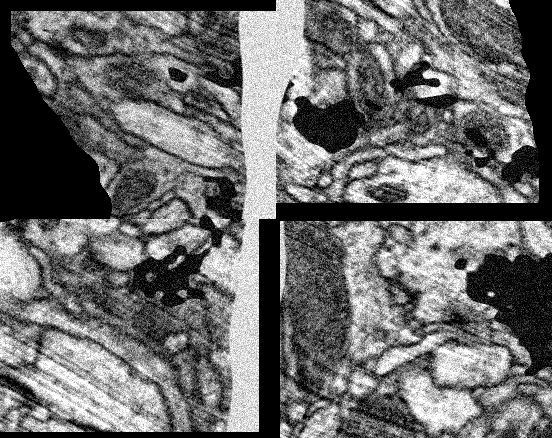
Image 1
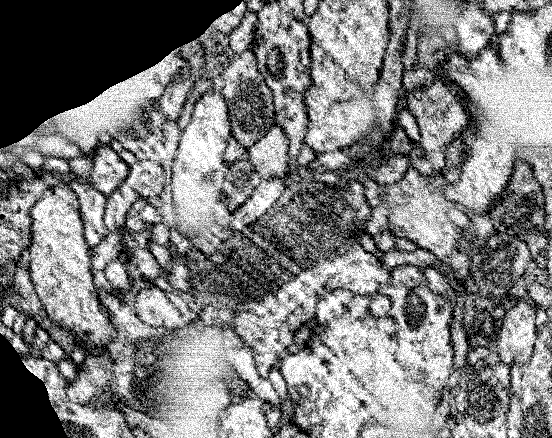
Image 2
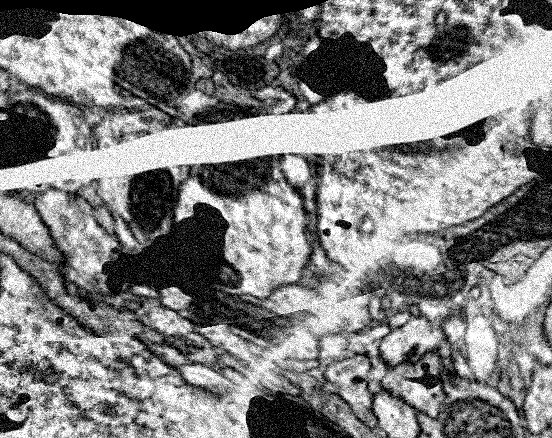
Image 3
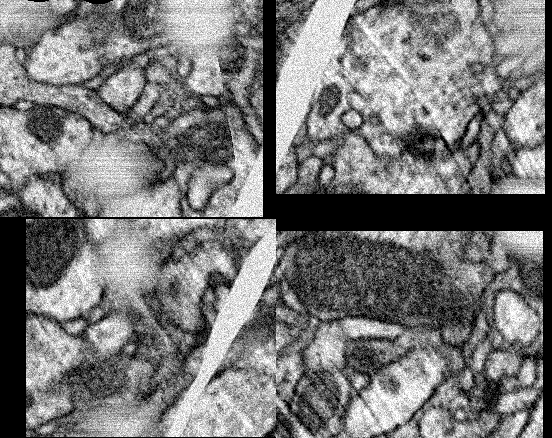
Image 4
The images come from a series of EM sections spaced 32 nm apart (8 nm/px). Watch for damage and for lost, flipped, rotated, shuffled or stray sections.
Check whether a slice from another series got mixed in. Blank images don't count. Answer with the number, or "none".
3

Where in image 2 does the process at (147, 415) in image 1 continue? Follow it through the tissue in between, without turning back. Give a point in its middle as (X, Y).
(348, 32)

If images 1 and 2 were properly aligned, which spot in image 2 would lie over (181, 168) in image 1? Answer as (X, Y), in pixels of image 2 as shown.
(162, 164)

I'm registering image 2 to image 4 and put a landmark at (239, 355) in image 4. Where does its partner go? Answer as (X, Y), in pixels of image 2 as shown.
(379, 98)

